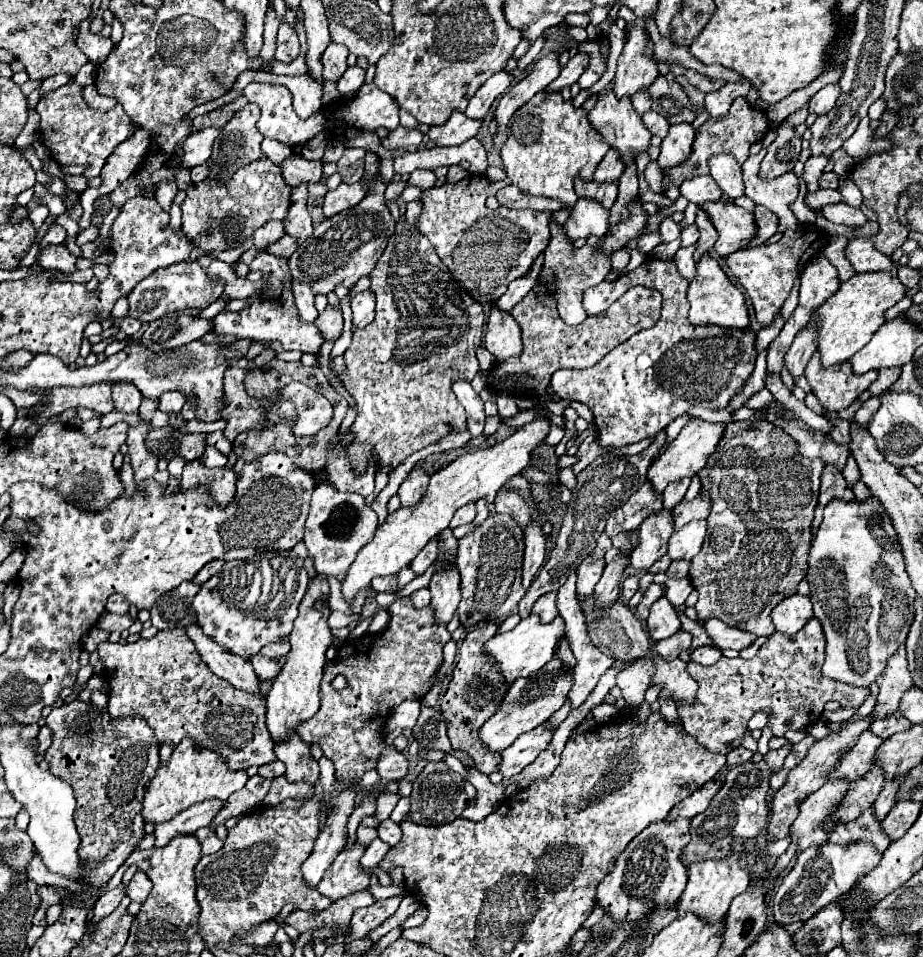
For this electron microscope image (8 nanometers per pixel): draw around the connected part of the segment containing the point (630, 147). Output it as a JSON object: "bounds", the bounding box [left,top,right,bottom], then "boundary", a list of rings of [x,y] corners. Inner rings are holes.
{"bounds":[588,91,652,165],"boundary":[[[612,91],[600,95],[598,101],[596,101],[596,105],[594,105],[594,109],[588,113],[588,119],[590,119],[592,127],[610,145],[610,149],[616,149],[618,151],[618,155],[620,155],[620,159],[622,159],[624,165],[634,165],[636,163],[636,155],[648,151],[648,147],[650,147],[650,137],[652,135],[650,135],[648,129],[644,129],[642,117],[638,113],[634,113],[628,97],[616,99]]]}

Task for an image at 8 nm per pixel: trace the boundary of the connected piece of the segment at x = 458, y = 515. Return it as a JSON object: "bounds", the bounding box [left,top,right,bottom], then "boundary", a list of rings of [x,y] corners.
{"bounds":[450,503,476,529],"boundary":[[[474,503],[464,505],[464,507],[460,507],[460,509],[454,513],[454,519],[450,521],[450,527],[456,529],[456,527],[460,527],[460,525],[466,525],[466,523],[470,523],[470,521],[474,519],[474,515],[476,515],[476,505],[474,505]]]}

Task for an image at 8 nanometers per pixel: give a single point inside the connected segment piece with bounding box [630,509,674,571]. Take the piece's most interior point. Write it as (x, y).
(654, 533)

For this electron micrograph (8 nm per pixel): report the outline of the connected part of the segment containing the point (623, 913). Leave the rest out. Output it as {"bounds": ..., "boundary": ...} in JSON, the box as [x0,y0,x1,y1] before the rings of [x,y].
{"bounds":[596,819,690,927],"boundary":[[[678,819],[672,823],[666,821],[650,823],[622,851],[622,855],[616,859],[614,871],[608,873],[596,889],[598,905],[616,925],[622,927],[624,923],[638,923],[648,913],[656,911],[658,905],[672,909],[672,905],[678,901],[688,881],[686,865],[680,859],[684,847],[690,843],[688,829],[690,829],[688,819]]]}

